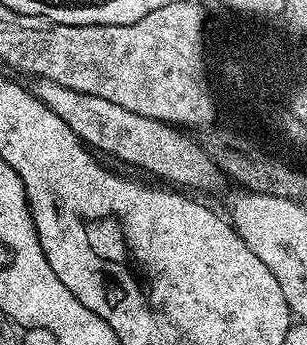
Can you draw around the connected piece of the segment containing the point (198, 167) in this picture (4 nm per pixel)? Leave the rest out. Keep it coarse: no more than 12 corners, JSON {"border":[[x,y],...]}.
{"border":[[46,77],[78,139],[177,187],[223,180],[200,140]]}

